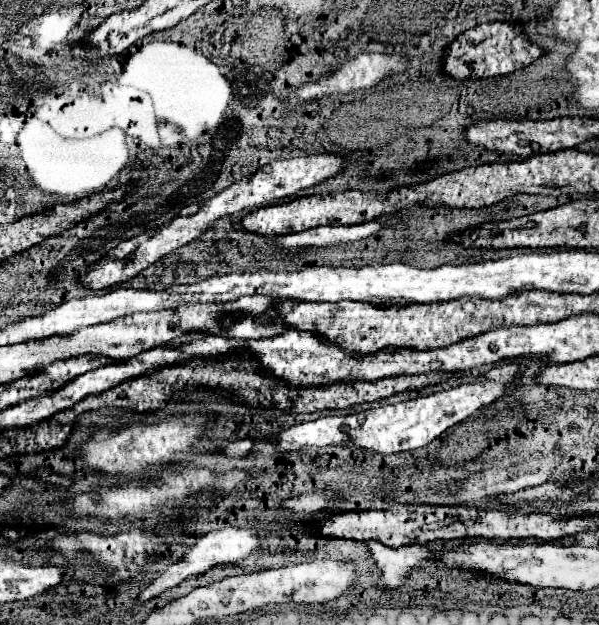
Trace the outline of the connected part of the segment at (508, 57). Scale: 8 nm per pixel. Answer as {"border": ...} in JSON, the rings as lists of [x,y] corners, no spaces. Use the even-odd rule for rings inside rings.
{"border":[[[483,23],[455,39],[445,55],[445,71],[453,79],[489,79],[507,75],[535,63],[545,51],[537,47],[515,23]]]}

